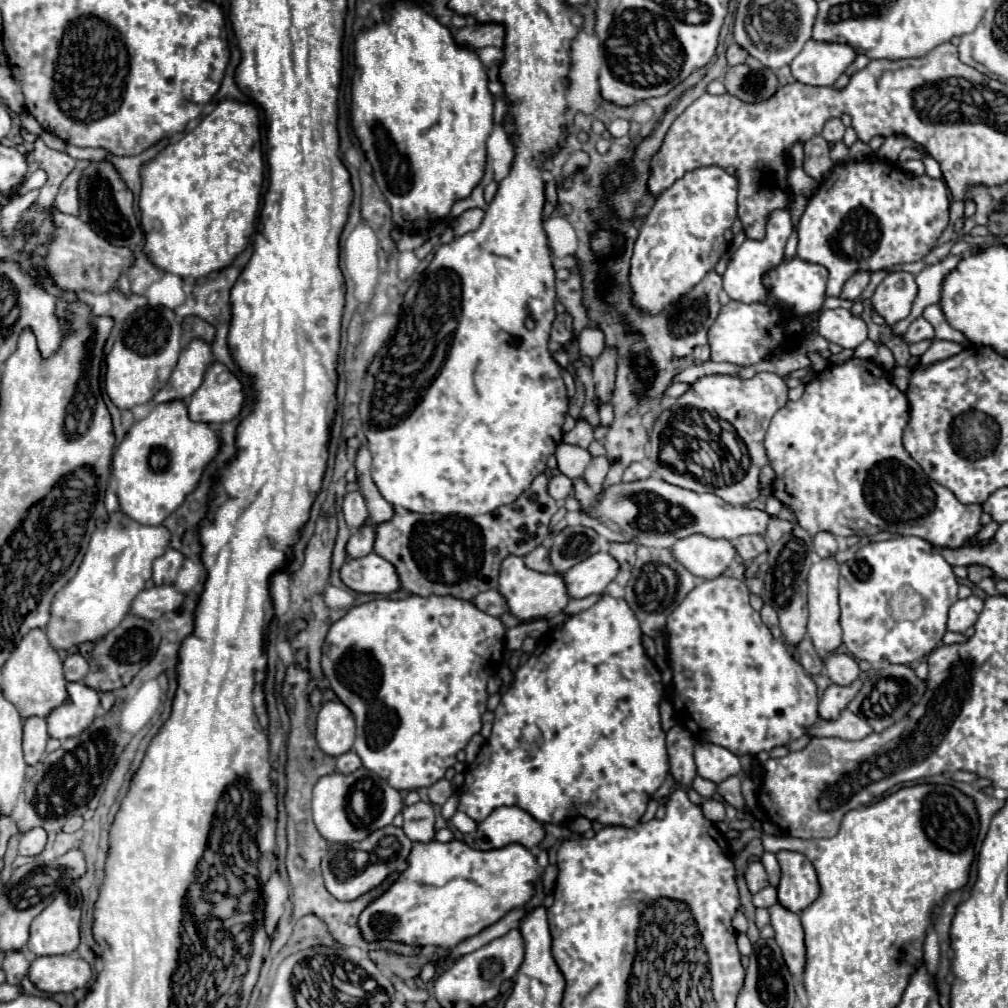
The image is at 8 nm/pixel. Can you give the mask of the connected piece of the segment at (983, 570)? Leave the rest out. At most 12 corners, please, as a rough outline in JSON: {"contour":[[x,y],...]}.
{"contour":[[967,565],[969,581],[977,583],[993,575],[989,567]]}

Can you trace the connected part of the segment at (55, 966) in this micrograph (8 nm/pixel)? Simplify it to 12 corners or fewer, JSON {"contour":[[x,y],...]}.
{"contour":[[73,955],[37,957],[29,979],[39,991],[71,993],[91,967]]}

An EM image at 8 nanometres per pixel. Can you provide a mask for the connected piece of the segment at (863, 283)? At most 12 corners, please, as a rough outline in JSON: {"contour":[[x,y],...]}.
{"contour":[[859,271],[845,283],[841,297],[857,299],[867,287],[869,271]]}

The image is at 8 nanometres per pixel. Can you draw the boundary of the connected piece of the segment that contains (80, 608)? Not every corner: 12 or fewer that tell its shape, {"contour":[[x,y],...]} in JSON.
{"contour":[[99,521],[53,597],[49,645],[97,641],[169,547],[163,525]]}

